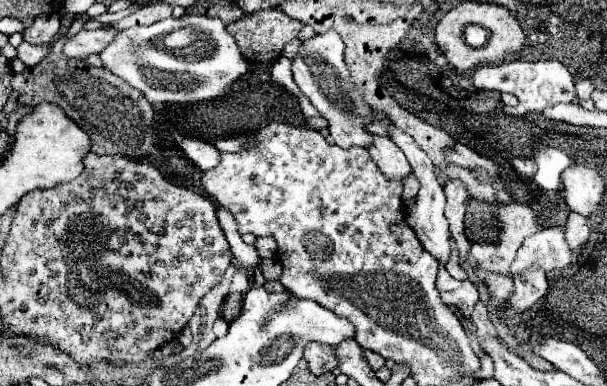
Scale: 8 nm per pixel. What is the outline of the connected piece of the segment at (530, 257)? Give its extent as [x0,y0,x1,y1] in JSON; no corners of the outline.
[507,227,573,277]

